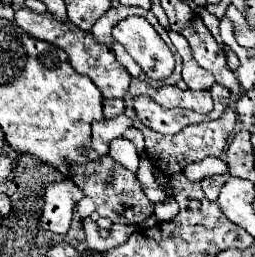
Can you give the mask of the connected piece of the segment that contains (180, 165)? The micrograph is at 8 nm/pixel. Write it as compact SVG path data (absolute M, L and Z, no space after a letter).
M228 109L228 111L224 111L224 113L220 115L220 119L210 121L208 125L206 125L206 123L202 123L202 125L188 125L188 127L184 127L180 133L176 133L176 135L162 135L162 133L156 133L156 131L152 131L152 129L144 127L144 125L138 121L138 117L136 117L134 111L124 111L124 115L130 117L130 119L132 119L132 125L142 131L142 135L144 135L144 139L146 139L146 155L150 157L152 165L154 165L160 173L164 173L164 175L168 175L168 177L174 175L174 173L184 171L184 167L186 167L188 163L192 163L192 161L202 161L204 157L210 157L210 155L212 155L212 157L220 157L222 151L224 151L224 147L226 147L228 137L232 135L234 123L236 123L236 113L234 113L232 109Z

